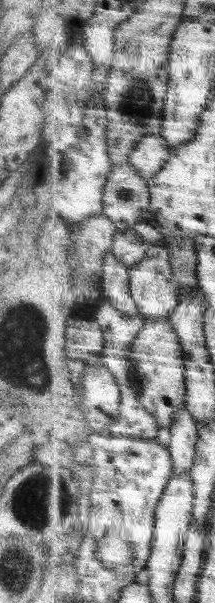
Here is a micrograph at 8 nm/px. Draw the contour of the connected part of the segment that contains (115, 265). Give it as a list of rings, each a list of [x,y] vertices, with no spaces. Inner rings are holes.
[[[109,251],[104,256],[106,264],[103,268],[103,293],[113,307],[127,316],[141,314],[140,307],[131,291],[130,267]]]

